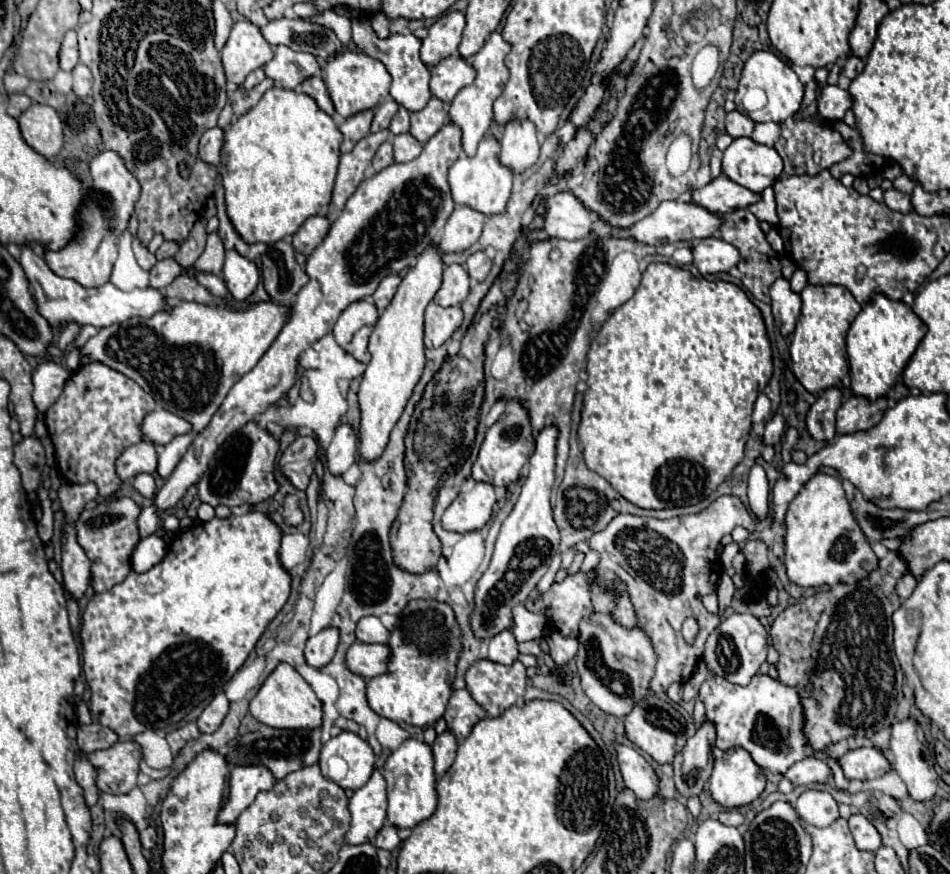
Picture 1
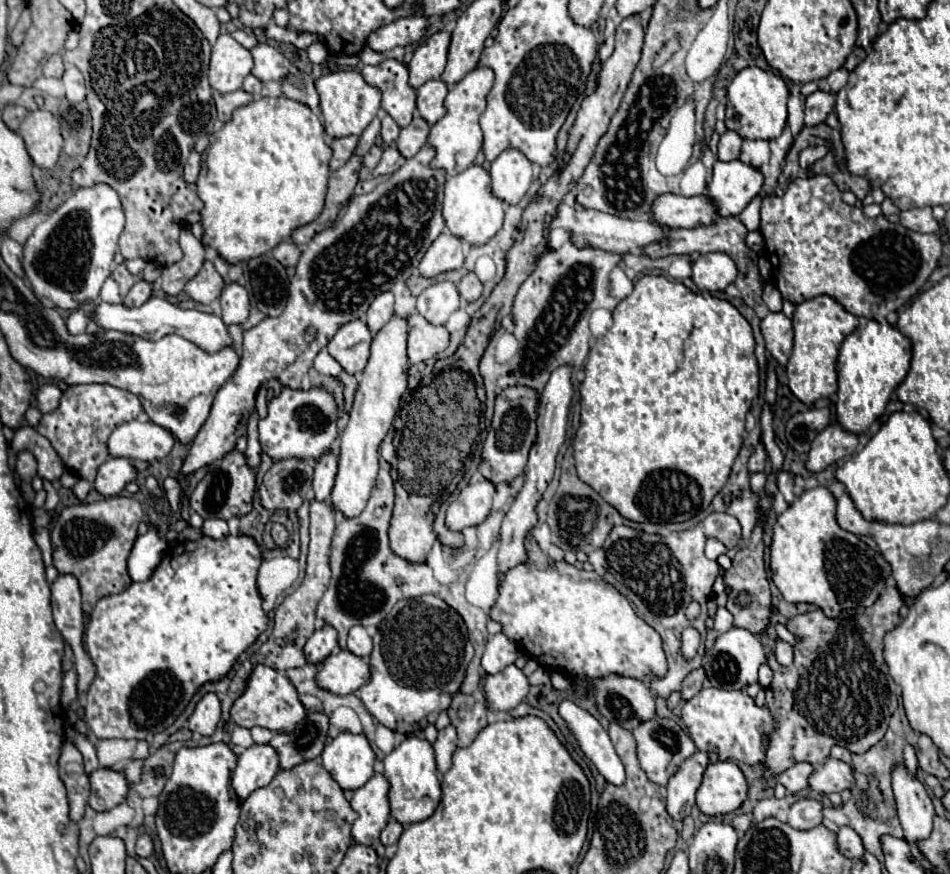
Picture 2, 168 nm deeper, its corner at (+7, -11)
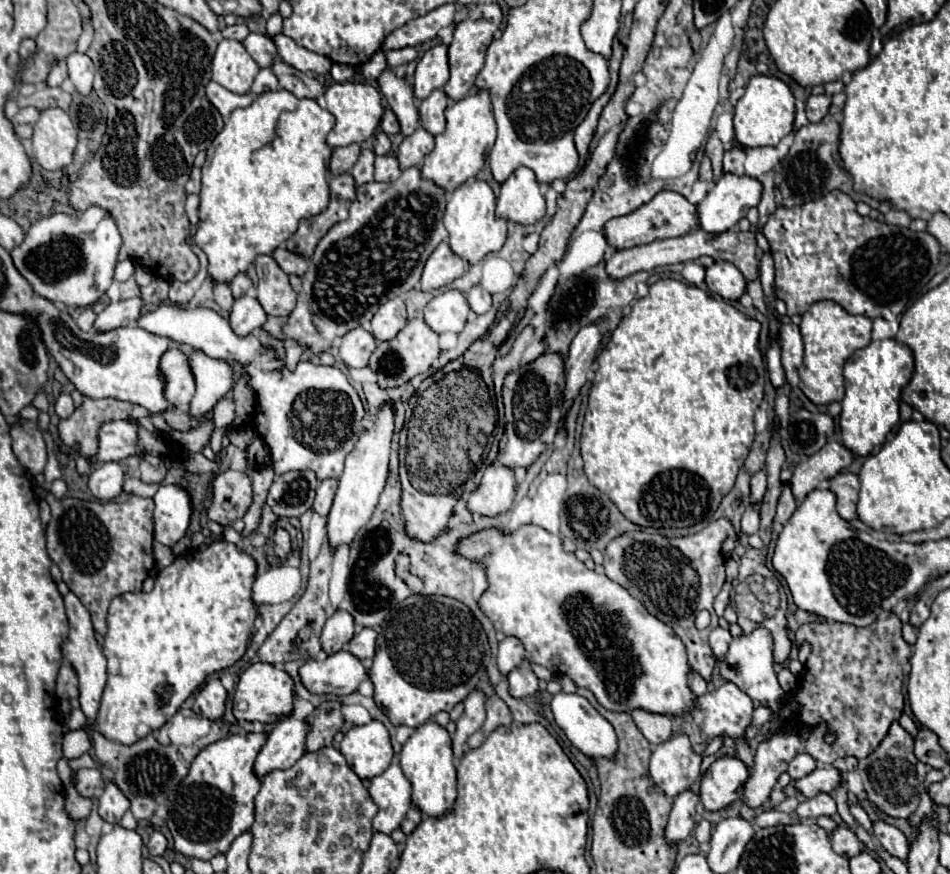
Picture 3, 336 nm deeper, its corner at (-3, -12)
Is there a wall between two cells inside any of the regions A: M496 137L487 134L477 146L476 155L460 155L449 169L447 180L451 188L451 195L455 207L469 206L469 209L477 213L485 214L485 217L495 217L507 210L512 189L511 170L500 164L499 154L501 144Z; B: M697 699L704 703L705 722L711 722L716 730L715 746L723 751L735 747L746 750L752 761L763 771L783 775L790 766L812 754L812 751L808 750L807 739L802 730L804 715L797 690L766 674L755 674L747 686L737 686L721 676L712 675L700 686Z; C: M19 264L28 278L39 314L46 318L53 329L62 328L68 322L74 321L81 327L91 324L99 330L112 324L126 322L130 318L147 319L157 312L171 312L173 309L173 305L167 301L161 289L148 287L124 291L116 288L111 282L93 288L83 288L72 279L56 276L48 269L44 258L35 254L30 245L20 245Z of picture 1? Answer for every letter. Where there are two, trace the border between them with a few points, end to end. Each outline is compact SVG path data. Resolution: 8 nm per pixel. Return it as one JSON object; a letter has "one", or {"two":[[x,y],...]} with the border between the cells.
{"A":"one","B":"one","C":"one"}

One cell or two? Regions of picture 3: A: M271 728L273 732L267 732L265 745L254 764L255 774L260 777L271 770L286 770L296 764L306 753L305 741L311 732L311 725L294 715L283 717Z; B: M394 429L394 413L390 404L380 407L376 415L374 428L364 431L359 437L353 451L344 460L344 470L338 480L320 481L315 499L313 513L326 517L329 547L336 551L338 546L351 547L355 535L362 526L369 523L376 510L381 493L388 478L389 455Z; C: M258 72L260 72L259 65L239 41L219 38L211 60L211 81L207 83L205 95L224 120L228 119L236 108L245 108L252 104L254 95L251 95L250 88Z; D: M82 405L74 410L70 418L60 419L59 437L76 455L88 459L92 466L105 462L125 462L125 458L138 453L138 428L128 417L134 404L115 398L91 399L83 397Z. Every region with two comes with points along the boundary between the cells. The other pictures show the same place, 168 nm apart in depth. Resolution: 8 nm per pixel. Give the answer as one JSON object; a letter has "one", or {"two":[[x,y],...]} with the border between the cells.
{"A":"one","B":{"two":[[338,480],[333,498],[327,516]]},"C":{"two":[[211,81],[216,81],[235,93],[249,93]]},"D":{"two":[[127,420],[104,421],[97,430],[97,448],[87,458]]}}

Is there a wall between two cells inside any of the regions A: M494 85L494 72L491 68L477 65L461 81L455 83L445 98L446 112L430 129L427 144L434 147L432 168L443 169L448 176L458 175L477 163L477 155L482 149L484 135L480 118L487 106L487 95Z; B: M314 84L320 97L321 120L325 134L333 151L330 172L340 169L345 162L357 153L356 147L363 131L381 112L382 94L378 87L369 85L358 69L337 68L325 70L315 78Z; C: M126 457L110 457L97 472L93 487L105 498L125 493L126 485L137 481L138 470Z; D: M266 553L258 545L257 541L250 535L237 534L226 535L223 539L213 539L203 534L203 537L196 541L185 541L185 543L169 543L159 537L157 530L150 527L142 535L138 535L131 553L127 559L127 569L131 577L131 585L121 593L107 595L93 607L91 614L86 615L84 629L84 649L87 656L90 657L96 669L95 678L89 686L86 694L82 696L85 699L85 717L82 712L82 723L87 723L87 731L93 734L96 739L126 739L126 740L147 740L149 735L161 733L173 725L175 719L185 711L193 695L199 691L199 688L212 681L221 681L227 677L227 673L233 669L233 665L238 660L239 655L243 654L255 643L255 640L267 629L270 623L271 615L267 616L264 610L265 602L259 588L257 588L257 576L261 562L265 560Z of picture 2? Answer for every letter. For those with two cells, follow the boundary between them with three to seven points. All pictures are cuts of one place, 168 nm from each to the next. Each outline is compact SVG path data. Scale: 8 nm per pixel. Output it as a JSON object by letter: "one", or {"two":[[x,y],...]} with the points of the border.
{"A":"one","B":{"two":[[359,136],[349,134],[329,139]]},"C":"one","D":{"two":[[169,545],[163,551],[154,571],[145,580],[132,582]]}}

